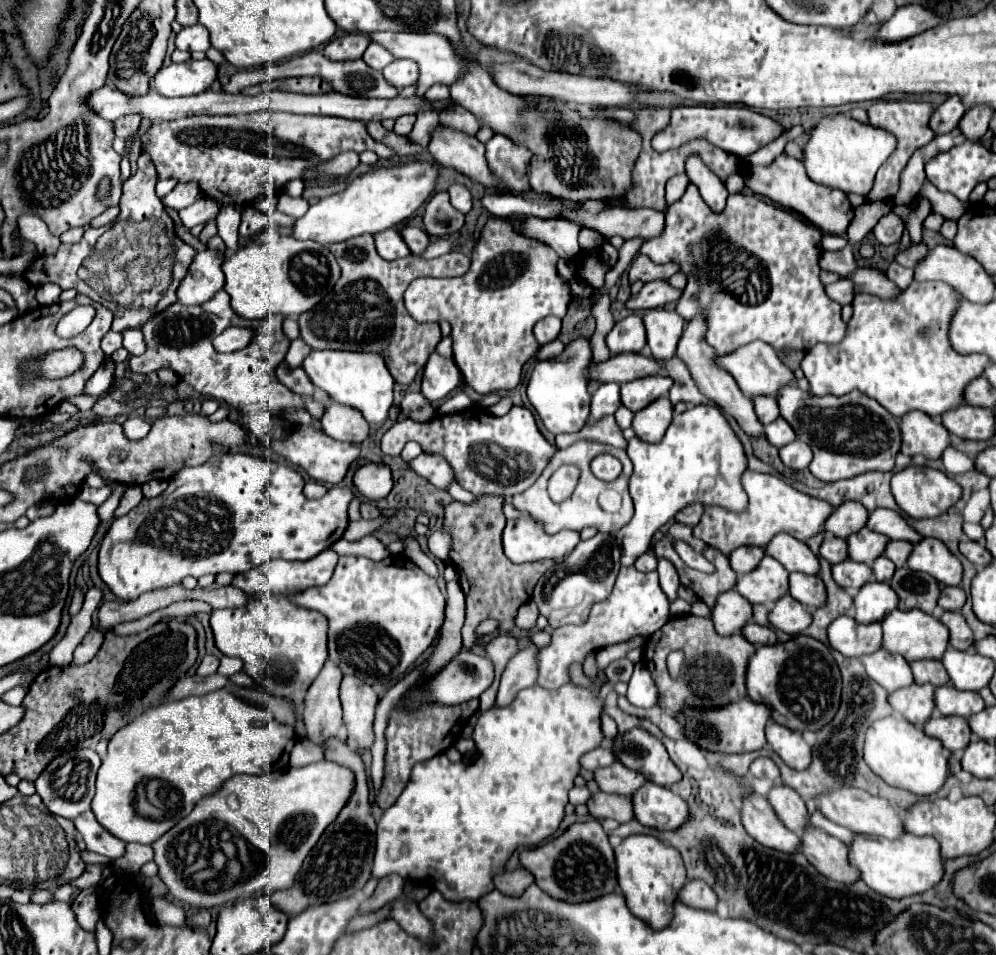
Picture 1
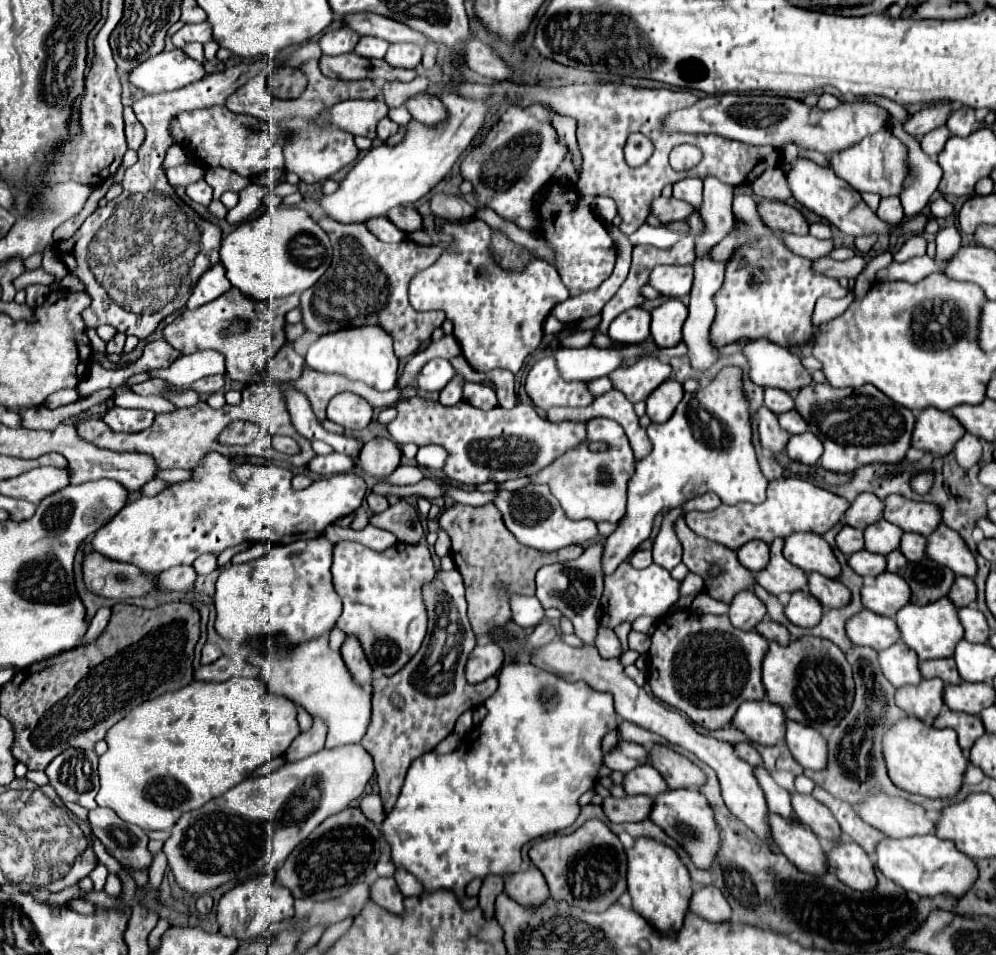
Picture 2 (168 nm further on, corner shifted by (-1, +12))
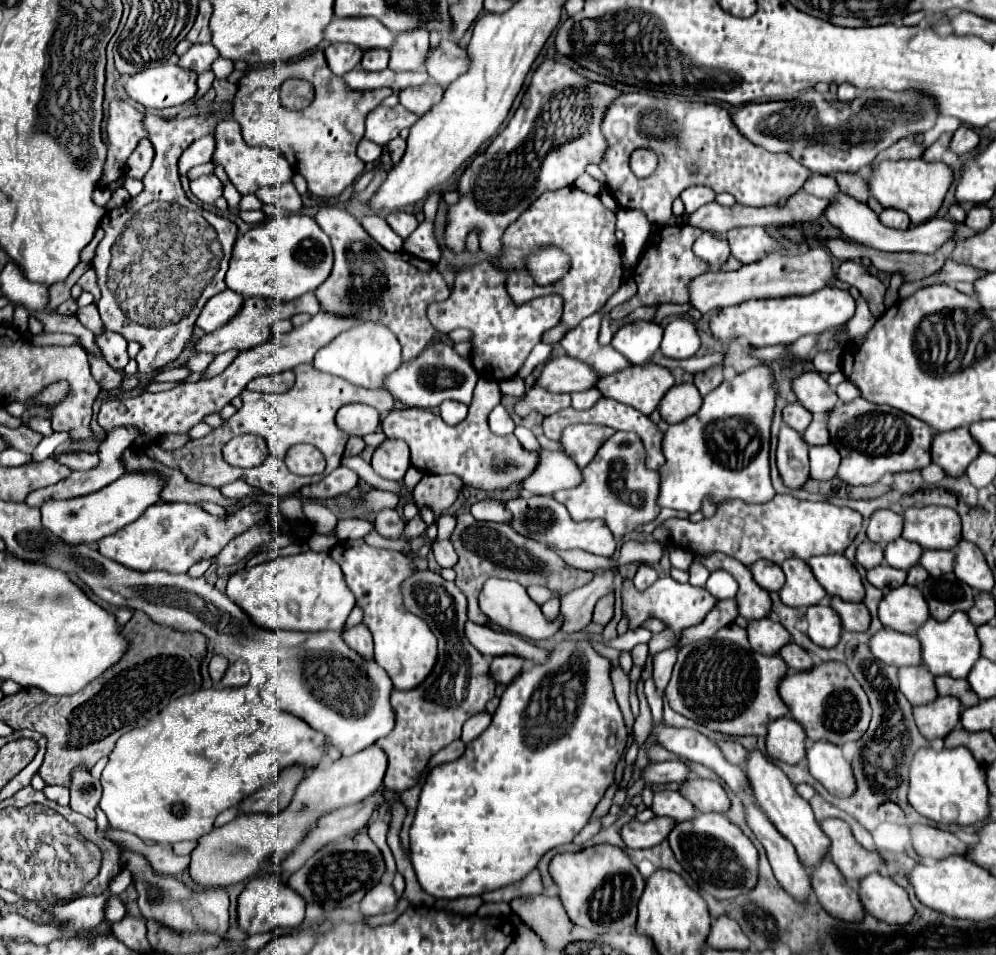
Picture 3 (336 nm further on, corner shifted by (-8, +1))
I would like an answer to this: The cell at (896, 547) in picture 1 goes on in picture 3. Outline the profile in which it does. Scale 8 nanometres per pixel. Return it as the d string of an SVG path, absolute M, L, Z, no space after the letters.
M924 551L920 565L930 575L944 575L952 571L952 555L954 551Z

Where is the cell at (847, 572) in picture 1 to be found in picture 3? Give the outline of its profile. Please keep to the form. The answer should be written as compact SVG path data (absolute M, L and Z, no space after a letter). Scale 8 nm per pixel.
M878 565L874 569L870 569L866 573L866 579L878 587L878 589L884 589L884 591L890 591L890 589L896 589L900 585L904 585L904 579L906 579L906 571L900 571L900 569L894 569L890 565Z

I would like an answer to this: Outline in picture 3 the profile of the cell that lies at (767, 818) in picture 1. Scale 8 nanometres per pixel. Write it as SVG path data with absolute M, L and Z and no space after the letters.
M824 859L824 863L820 863L816 871L812 871L812 891L824 911L840 921L854 923L854 919L862 919L866 915L858 891L854 891L846 883L842 873L830 859Z

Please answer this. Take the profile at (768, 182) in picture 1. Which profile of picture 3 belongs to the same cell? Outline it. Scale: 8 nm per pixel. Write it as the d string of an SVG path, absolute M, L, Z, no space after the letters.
M840 193L836 203L830 203L830 207L826 209L826 219L838 227L848 239L856 241L856 243L862 243L862 245L868 245L872 249L878 249L878 251L912 251L912 253L932 253L932 251L938 251L948 239L954 237L956 233L956 223L954 221L948 221L948 219L940 219L940 217L932 217L928 219L926 223L920 223L912 229L906 229L906 231L900 231L900 229L890 229L890 227L884 227L878 219L878 215L866 205L866 203L860 203L856 199L852 199L850 195L844 195Z

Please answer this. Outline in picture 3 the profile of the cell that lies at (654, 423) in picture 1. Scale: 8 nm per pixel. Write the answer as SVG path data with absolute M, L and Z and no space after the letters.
M680 383L674 385L664 399L658 405L658 411L662 415L662 419L670 425L680 423L682 419L688 419L690 415L694 415L702 405L702 395L698 393L694 383Z

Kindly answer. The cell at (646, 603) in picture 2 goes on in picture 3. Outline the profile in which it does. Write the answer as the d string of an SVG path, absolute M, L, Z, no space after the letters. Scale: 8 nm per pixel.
M672 577L658 579L646 591L636 591L634 585L632 585L632 579L626 579L624 581L624 587L622 587L622 611L629 619L630 629L639 627L646 621L646 617L658 617L666 625L665 630L653 634L652 639L648 643L649 655L651 657L664 649L676 645L680 639L680 633L686 627L692 627L696 623L702 623L704 621L704 615L708 615L708 611L712 611L712 607L716 603L718 603L718 599L712 597L712 595L708 595L706 589L694 587L690 583L678 583Z

